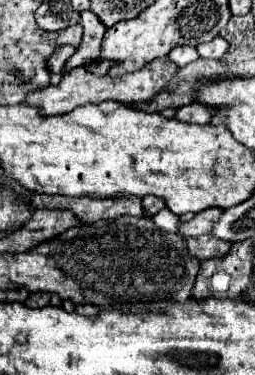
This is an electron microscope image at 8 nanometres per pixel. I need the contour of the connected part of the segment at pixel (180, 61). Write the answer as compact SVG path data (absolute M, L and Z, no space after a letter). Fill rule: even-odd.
M175 47L175 49L169 53L169 59L171 59L177 67L185 67L185 65L197 61L199 55L197 55L197 51L195 51L193 47Z

